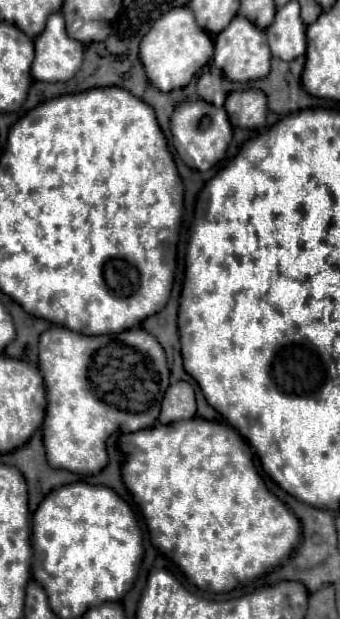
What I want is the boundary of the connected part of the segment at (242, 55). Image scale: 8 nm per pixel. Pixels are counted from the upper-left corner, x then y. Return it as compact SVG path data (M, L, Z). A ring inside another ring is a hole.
M235 16L229 28L225 28L225 32L219 32L215 38L215 56L212 61L233 82L249 82L267 76L269 60L271 60L271 52L265 40L265 32L255 24L251 24L249 20L245 20L243 16Z

